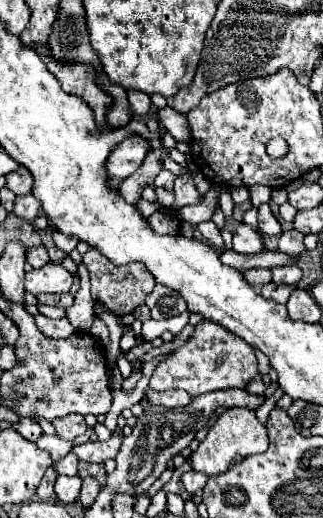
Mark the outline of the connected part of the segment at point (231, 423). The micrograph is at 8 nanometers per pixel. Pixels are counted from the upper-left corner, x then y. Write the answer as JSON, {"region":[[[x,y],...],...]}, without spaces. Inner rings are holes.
{"region":[[[228,408],[224,414],[218,416],[218,422],[210,428],[200,446],[188,456],[188,462],[196,472],[202,472],[206,476],[220,476],[226,474],[234,464],[246,460],[248,456],[266,450],[268,450],[268,434],[264,424],[260,424],[258,418],[254,416],[254,412],[244,408]]]}

